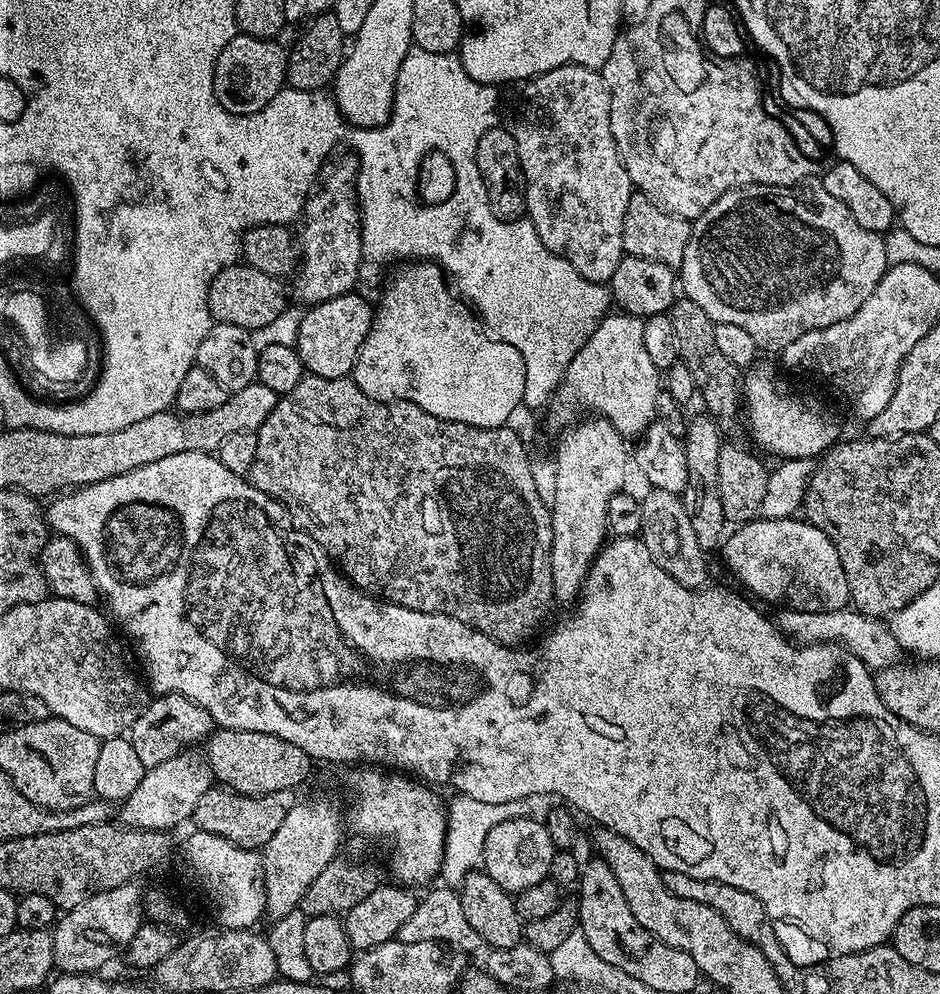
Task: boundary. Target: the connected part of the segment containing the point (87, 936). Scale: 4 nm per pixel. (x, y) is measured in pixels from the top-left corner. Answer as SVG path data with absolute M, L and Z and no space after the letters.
M139 883L123 884L114 890L102 890L102 894L94 894L86 898L78 906L67 909L57 919L51 929L52 941L54 942L54 965L64 974L96 974L104 968L116 955L123 953L138 934L141 924L146 920L146 896L140 893Z

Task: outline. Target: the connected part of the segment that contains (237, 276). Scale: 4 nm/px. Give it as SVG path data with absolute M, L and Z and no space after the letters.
M237 262L224 268L208 288L208 309L213 321L249 330L269 325L290 304L290 296L288 299L280 284L283 283L277 277L262 274L262 270L251 268L247 262Z

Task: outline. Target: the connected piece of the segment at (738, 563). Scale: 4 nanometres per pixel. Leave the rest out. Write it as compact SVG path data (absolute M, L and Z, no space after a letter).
M750 520L727 533L722 544L723 552L724 564L741 584L739 587L745 593L753 592L760 600L781 600L781 605L795 608L798 612L833 612L849 607L850 586L846 582L846 570L842 570L842 562L838 562L838 550L834 550L834 542L830 542L822 530L808 521Z

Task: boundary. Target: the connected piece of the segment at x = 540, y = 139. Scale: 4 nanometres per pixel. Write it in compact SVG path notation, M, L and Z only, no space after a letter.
M563 64L554 70L546 70L542 74L532 77L523 85L524 93L520 96L520 113L516 116L514 135L518 146L518 158L524 171L524 207L527 219L538 230L538 238L542 238L542 246L554 254L564 256L582 278L595 284L608 284L612 279L614 270L618 270L618 262L625 256L622 242L622 218L626 218L626 206L630 206L633 186L630 174L626 174L626 166L618 154L618 146L614 142L614 134L610 130L610 94L603 75L597 69L584 68L581 64Z

